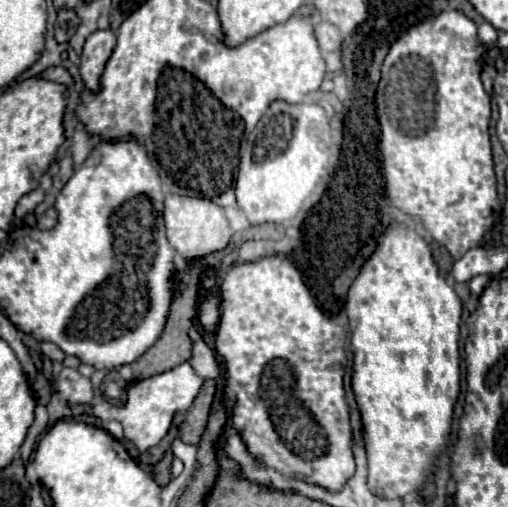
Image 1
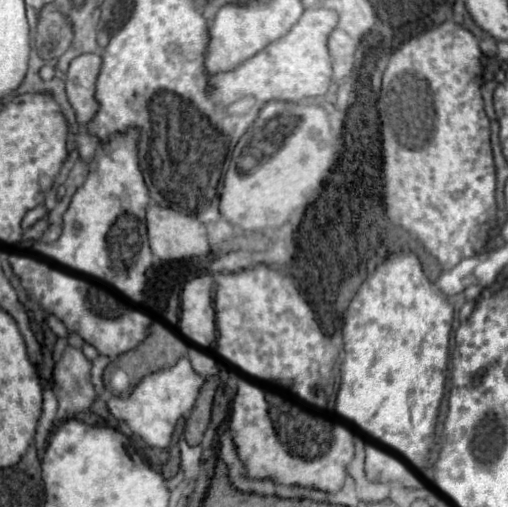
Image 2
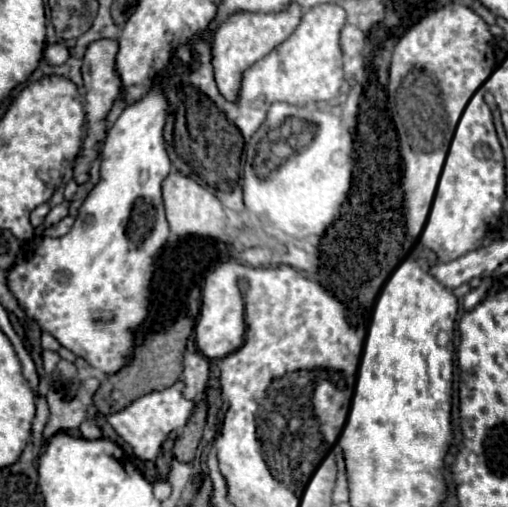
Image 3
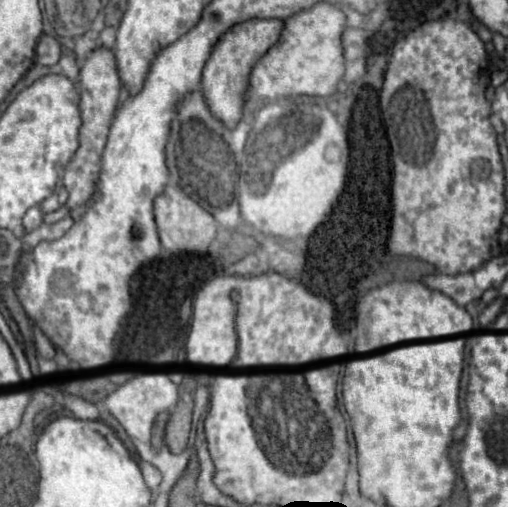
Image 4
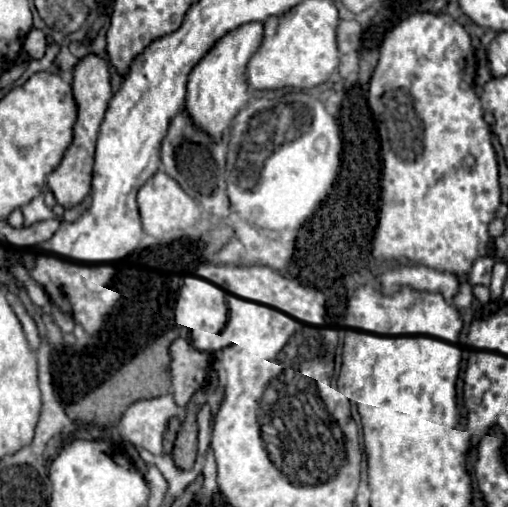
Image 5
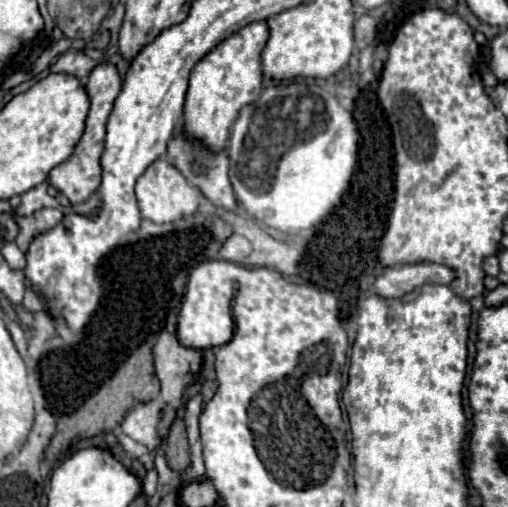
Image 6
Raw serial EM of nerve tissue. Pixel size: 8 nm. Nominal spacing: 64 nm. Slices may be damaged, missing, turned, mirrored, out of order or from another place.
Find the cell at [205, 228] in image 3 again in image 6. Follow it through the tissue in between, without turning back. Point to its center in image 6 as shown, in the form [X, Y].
[164, 195]

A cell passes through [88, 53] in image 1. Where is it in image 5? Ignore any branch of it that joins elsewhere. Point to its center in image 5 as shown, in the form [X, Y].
[71, 183]

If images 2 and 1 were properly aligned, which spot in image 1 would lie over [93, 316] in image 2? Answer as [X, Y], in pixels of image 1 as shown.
[86, 336]

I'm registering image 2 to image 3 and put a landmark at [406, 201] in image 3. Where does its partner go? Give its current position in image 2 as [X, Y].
[386, 191]

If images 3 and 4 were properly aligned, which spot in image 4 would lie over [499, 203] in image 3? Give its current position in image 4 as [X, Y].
[495, 217]

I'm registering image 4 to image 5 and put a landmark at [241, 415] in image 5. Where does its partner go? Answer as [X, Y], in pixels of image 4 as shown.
[229, 403]

